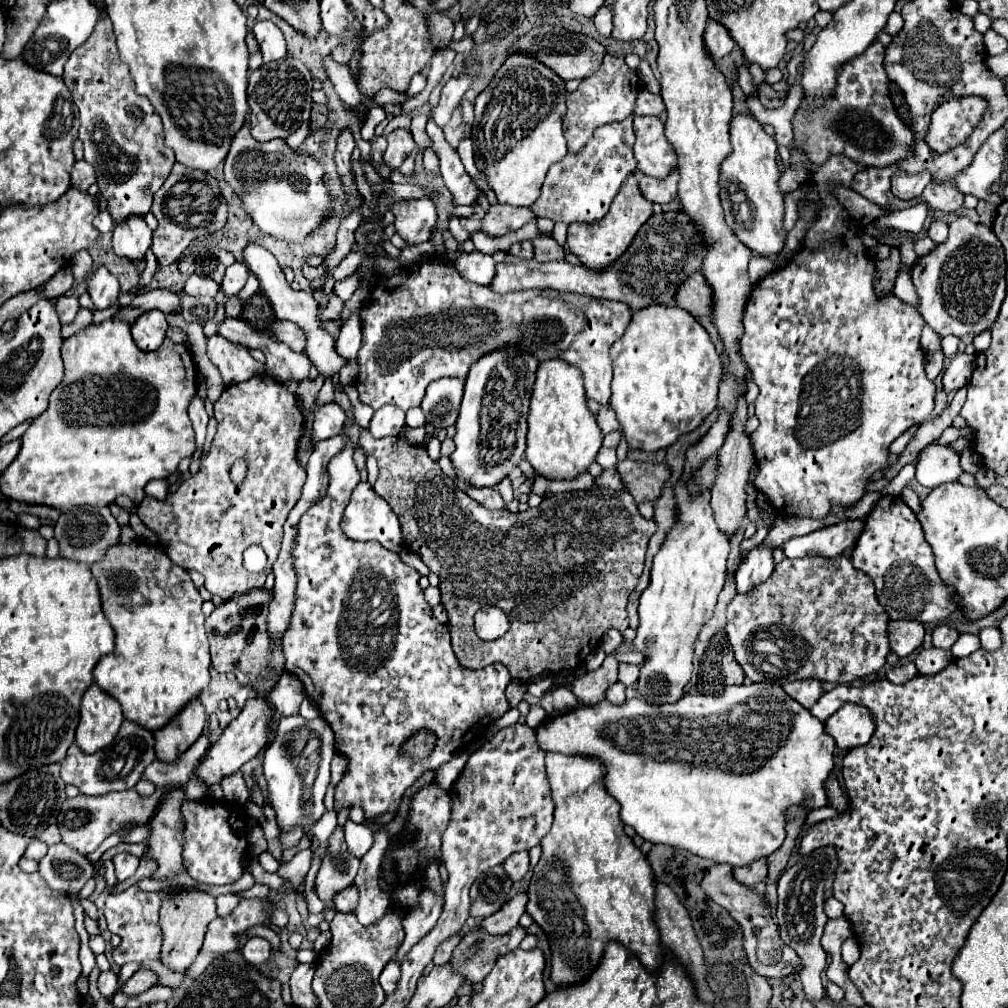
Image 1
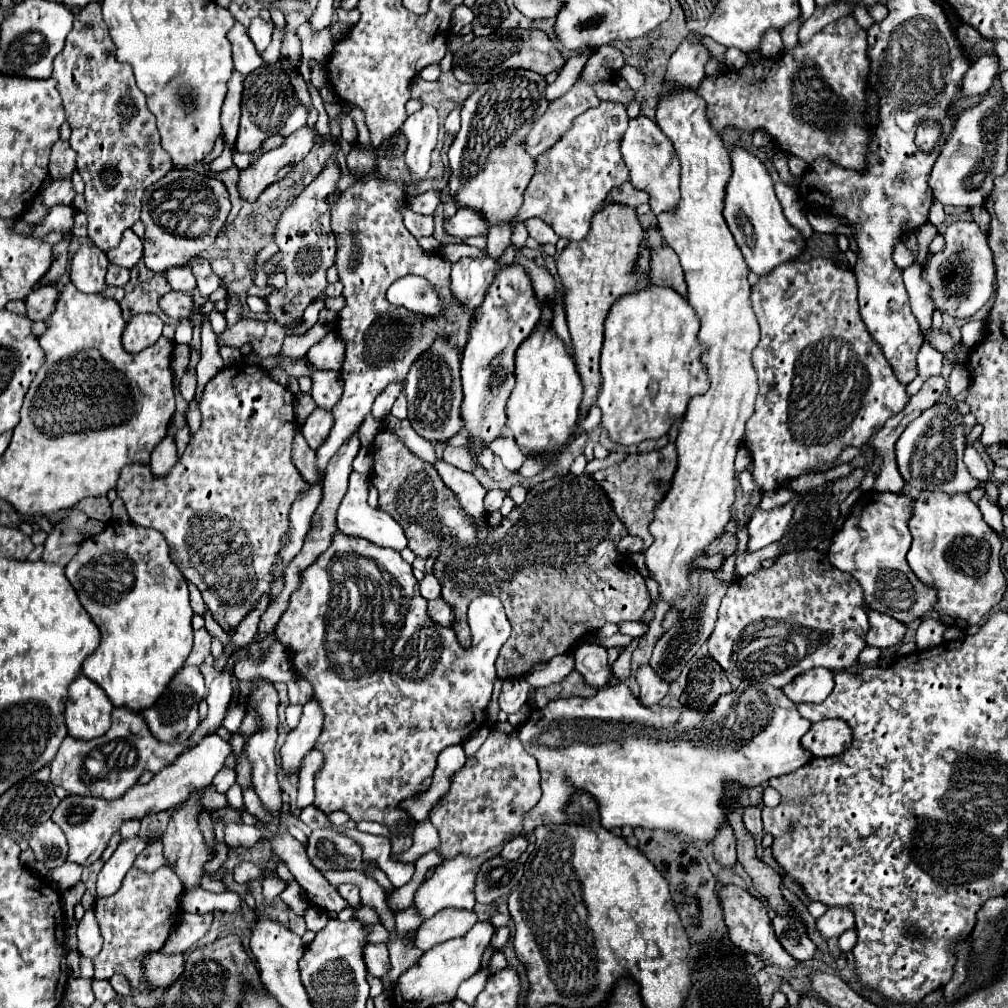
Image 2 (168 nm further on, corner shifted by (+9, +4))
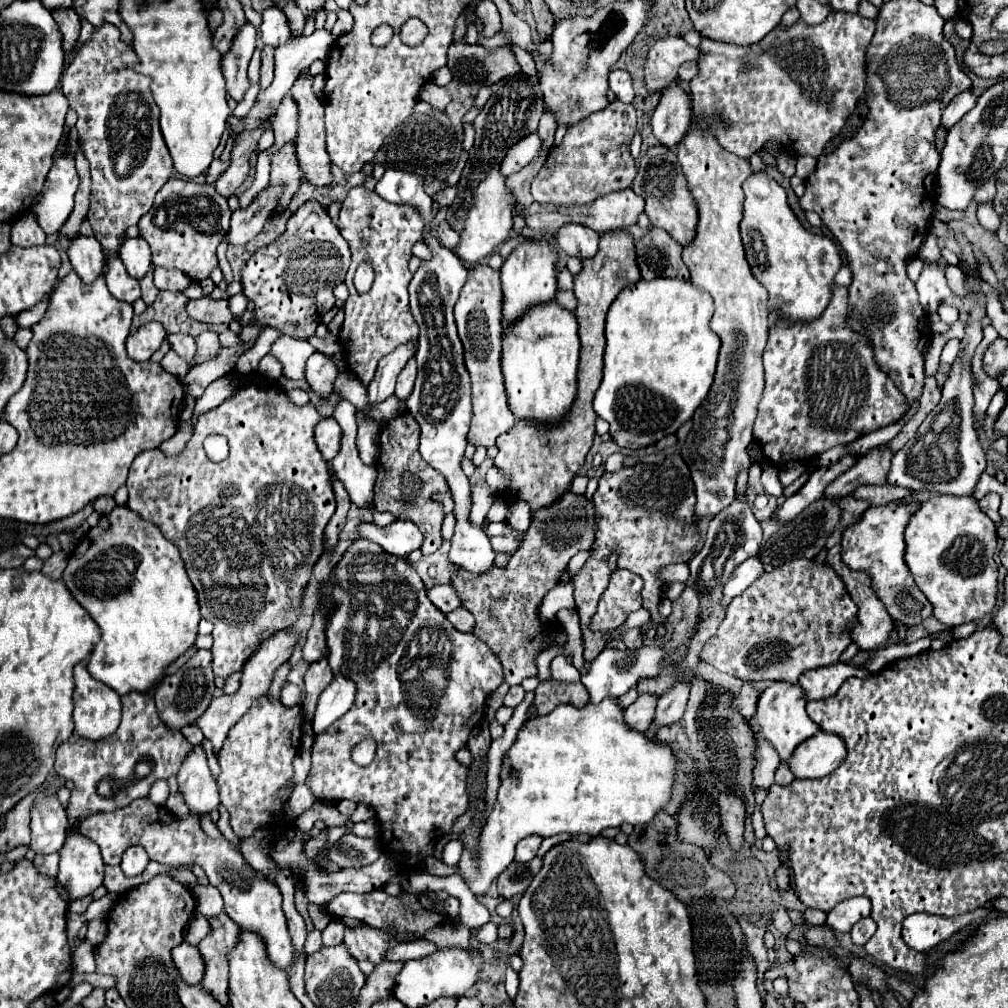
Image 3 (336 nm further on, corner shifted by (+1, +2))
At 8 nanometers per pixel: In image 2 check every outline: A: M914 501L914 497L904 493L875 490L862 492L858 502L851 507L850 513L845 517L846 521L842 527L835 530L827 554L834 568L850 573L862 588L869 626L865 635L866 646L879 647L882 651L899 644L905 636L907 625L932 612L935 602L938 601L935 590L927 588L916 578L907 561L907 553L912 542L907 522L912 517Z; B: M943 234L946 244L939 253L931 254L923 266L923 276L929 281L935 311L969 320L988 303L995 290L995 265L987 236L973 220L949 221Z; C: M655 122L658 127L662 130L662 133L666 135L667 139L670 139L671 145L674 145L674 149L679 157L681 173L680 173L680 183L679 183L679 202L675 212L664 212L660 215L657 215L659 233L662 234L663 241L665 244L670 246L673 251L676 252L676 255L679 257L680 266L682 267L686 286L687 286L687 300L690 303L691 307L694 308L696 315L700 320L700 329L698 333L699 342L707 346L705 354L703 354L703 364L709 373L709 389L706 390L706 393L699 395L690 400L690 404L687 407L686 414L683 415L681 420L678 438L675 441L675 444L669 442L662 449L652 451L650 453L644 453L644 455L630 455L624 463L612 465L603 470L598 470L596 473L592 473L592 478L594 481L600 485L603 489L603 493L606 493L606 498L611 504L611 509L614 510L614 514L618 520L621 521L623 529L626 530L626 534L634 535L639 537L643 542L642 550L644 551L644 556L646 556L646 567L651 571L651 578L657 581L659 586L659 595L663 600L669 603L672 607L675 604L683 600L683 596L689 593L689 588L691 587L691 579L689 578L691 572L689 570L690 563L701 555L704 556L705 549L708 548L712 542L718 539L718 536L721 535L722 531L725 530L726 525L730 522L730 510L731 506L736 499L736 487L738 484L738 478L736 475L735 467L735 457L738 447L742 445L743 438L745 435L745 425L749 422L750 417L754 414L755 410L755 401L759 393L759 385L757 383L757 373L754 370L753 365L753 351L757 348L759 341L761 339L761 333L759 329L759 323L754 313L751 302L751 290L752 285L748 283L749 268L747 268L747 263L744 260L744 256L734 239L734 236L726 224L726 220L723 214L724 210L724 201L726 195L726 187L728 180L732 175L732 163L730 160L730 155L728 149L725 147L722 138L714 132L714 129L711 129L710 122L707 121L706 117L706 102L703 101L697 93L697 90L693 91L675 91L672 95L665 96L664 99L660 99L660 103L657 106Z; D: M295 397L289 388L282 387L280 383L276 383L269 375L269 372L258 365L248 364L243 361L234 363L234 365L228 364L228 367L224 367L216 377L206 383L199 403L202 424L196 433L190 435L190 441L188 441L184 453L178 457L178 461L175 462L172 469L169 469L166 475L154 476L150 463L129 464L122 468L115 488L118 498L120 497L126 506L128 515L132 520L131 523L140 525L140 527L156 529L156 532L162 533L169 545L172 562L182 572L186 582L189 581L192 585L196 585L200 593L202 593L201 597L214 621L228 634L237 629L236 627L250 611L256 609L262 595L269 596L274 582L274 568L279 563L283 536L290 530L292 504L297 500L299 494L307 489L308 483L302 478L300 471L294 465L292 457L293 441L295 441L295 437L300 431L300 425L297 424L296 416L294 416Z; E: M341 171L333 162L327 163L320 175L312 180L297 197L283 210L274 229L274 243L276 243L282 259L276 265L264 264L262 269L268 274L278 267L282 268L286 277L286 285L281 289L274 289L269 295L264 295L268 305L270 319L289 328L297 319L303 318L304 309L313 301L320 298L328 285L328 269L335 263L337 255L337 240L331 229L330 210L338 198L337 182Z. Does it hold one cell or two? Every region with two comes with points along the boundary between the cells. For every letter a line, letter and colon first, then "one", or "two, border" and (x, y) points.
A: two, border (866, 607), (888, 614), (906, 626)
B: one
C: two, border (675, 444), (677, 460), (671, 486), (654, 510), (648, 525), (652, 542), (643, 550)
D: one
E: one

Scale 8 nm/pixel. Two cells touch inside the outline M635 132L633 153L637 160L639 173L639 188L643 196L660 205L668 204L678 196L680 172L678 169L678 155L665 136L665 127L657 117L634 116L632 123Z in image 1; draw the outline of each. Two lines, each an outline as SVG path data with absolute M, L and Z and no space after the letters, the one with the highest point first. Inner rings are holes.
M634 116L635 132L633 153L639 174L658 179L678 168L678 155L665 136L665 127L657 117Z
M675 168L665 178L658 179L649 175L639 174L639 188L643 196L660 205L668 204L678 196L680 172Z

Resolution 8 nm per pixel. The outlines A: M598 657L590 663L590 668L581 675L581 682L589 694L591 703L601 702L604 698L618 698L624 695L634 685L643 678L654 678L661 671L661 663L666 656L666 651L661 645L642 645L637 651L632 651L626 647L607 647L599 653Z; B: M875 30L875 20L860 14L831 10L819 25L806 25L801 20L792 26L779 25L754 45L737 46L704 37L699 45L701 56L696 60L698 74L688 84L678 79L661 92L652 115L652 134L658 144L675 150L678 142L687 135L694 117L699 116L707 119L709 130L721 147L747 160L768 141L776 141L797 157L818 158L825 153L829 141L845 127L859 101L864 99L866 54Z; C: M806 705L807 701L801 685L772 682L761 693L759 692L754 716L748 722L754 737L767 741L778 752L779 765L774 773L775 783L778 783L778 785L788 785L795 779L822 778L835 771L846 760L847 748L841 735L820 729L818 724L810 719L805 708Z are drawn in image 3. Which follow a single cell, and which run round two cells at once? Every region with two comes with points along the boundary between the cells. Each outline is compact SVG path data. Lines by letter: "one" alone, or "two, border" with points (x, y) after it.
A: one
B: two, border (687, 84), (686, 86), (692, 96), (692, 114), (694, 116)
C: two, border (820, 730), (806, 738), (791, 754), (788, 764), (795, 778)

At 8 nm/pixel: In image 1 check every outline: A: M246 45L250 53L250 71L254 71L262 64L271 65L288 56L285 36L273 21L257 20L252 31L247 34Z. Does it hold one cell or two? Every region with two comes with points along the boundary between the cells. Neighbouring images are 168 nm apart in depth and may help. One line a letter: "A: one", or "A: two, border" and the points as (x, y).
A: two, border (251, 31), (258, 44), (264, 63)

